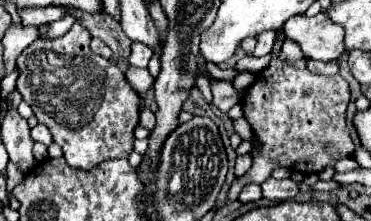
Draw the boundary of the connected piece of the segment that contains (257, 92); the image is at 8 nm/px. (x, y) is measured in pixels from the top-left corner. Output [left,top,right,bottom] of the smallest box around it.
[226,30,354,204]

